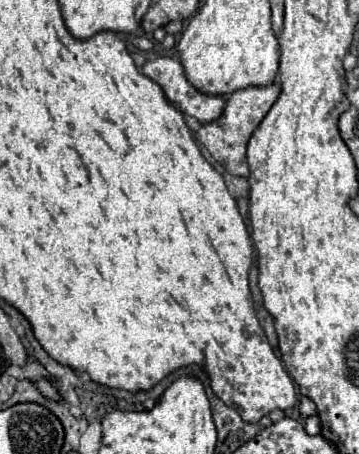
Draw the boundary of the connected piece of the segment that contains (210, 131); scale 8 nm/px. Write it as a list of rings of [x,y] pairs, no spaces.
[[[274,83],[270,87],[248,87],[234,91],[226,99],[226,107],[222,115],[216,121],[200,125],[200,129],[194,133],[194,137],[208,149],[208,153],[216,159],[216,163],[230,175],[248,177],[248,163],[246,163],[246,145],[254,129],[260,125],[260,121],[266,117],[270,107],[276,103],[280,95],[280,85]]]

